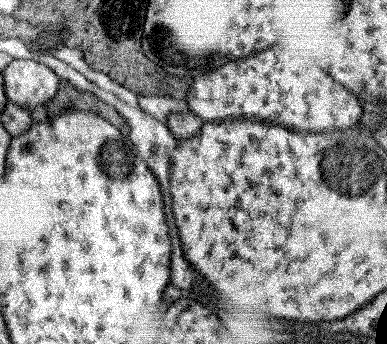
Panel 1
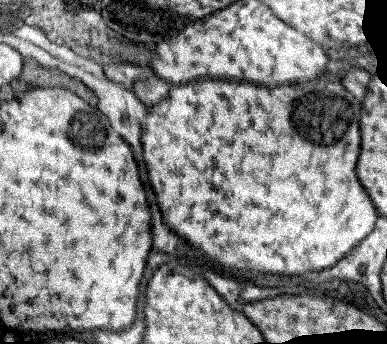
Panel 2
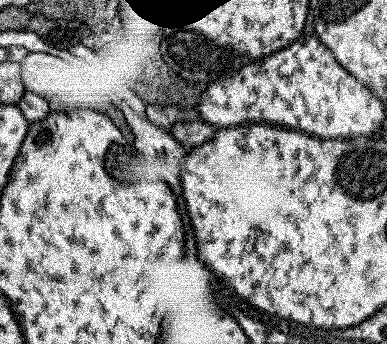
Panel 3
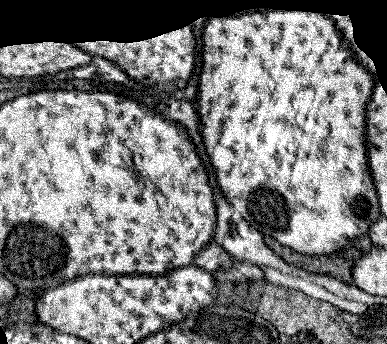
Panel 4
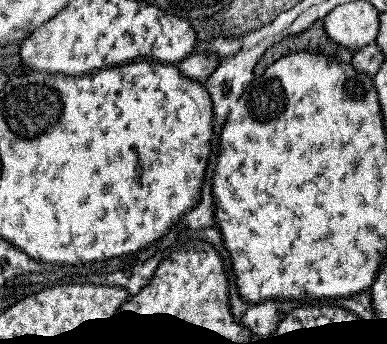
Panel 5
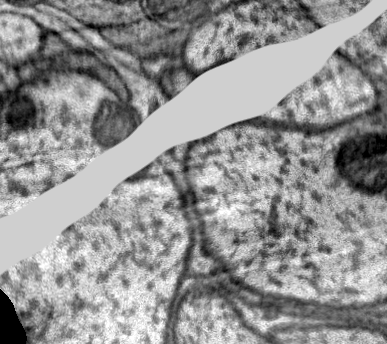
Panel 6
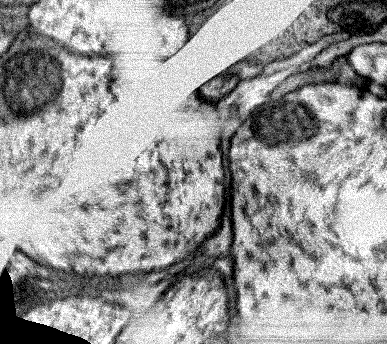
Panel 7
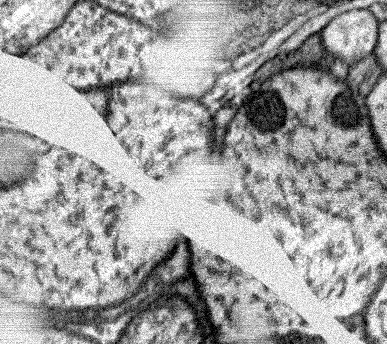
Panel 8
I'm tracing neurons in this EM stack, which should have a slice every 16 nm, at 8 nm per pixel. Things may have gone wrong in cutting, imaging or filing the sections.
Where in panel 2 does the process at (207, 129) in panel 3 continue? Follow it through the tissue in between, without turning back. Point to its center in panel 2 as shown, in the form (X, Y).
(149, 91)

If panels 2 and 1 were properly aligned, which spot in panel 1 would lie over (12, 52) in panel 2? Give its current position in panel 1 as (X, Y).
(48, 73)

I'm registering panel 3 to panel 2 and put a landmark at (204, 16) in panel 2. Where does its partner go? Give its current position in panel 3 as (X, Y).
(264, 56)

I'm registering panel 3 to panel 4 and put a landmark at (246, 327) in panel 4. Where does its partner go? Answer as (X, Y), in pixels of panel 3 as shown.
(187, 57)

